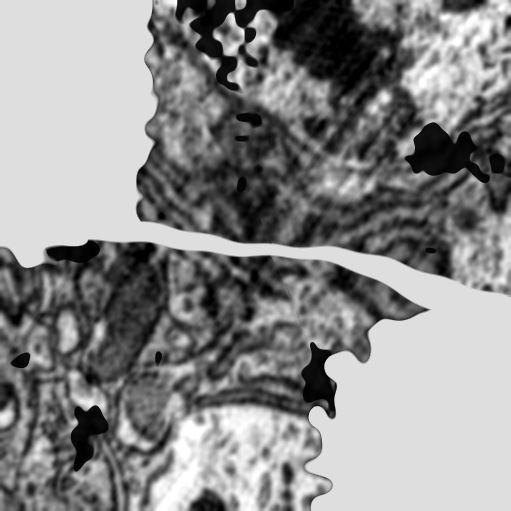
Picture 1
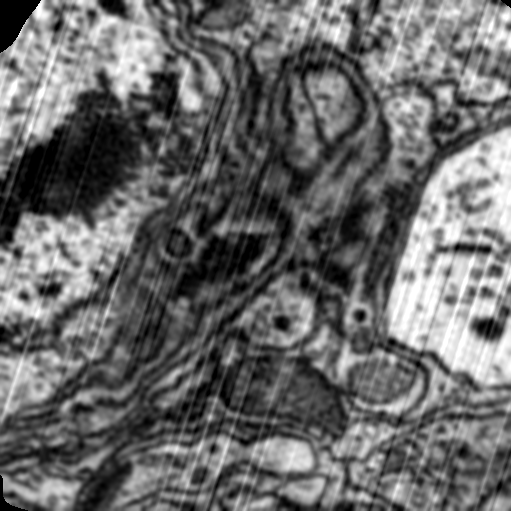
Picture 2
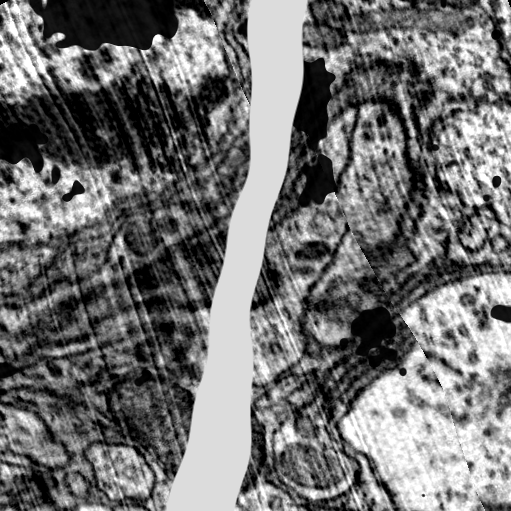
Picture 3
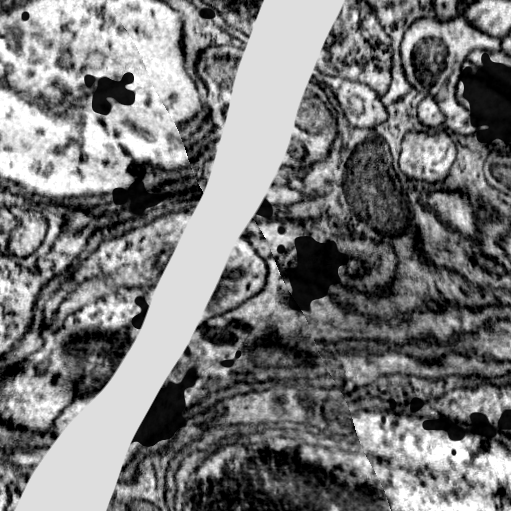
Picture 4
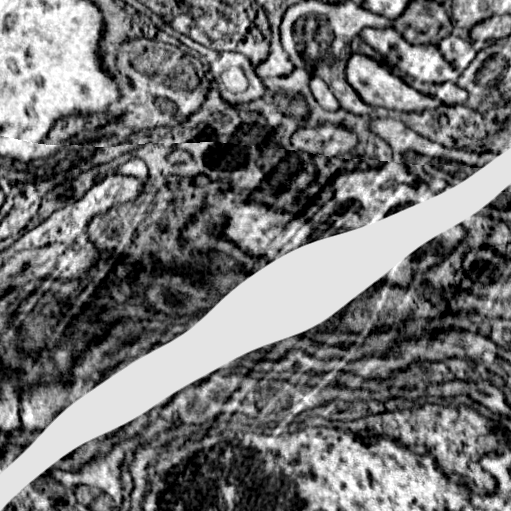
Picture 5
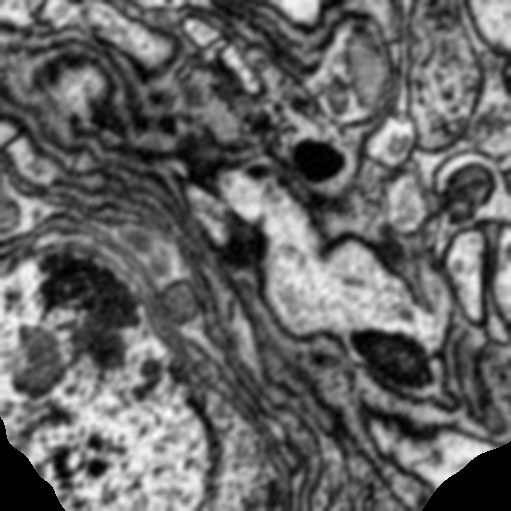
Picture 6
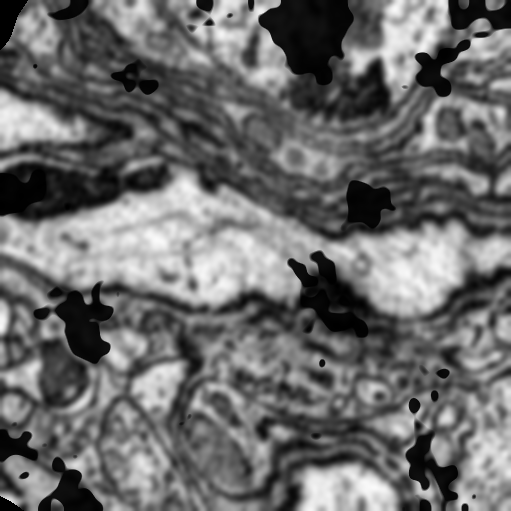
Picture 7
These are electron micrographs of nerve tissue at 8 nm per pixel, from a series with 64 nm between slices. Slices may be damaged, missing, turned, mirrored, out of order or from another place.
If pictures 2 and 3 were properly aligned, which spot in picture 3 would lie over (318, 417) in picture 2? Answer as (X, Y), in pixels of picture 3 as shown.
(174, 460)

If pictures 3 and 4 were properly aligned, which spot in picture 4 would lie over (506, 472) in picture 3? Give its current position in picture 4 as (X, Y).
(98, 12)

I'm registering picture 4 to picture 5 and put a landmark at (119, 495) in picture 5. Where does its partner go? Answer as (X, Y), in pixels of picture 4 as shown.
(172, 510)

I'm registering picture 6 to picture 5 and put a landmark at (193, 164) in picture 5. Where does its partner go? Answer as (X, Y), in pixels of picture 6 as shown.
(288, 139)

